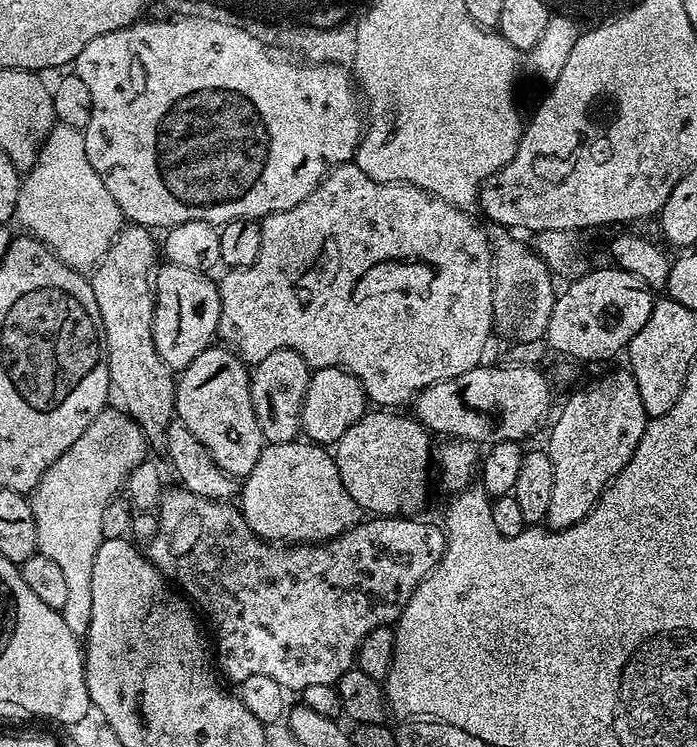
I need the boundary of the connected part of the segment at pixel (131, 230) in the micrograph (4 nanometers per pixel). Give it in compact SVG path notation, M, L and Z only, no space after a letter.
M143 226L124 227L90 279L106 330L112 388L115 395L116 392L120 395L127 415L139 425L144 439L153 449L160 450L166 442L166 426L170 426L176 414L177 377L154 346L154 269L158 264L158 240L152 236L155 235Z

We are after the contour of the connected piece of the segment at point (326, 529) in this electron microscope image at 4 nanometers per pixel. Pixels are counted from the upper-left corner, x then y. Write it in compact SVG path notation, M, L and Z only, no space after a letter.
M299 439L285 444L265 443L262 454L258 454L258 463L254 470L243 477L238 488L238 507L240 513L252 530L269 542L283 542L285 545L318 544L341 536L358 523L358 509L354 498L342 486L342 474L338 474L335 455L327 447L303 442Z

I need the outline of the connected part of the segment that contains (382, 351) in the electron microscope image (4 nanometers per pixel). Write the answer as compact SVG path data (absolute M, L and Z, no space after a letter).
M354 162L347 164L337 164L335 168L328 171L328 175L319 184L314 191L302 202L298 202L298 206L294 206L290 210L282 210L281 212L271 212L269 216L263 217L260 229L262 230L262 246L258 250L258 258L254 263L245 268L234 268L225 271L224 277L219 277L218 287L220 290L220 330L218 333L219 339L223 341L227 347L231 348L245 364L254 366L258 362L262 362L262 358L266 358L266 354L274 354L274 350L282 350L289 348L298 354L302 354L302 358L306 358L309 368L315 370L318 368L341 368L350 374L354 374L354 378L358 378L358 382L364 387L364 393L369 401L372 400L373 405L383 406L385 409L392 410L396 404L404 404L415 401L416 395L423 388L428 388L434 382L442 382L446 378L454 378L458 374L466 374L466 370L471 368L481 367L484 356L484 347L488 344L488 339L494 336L494 290L496 282L494 279L494 244L493 241L488 241L488 236L484 233L484 228L478 221L472 217L471 211L463 208L456 208L450 202L446 202L438 196L433 196L432 193L422 190L413 184L387 184L386 182L378 182L374 176L368 176Z

